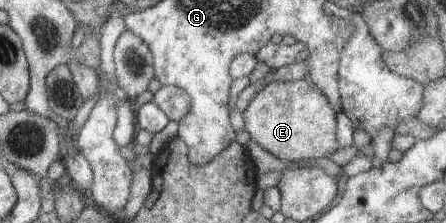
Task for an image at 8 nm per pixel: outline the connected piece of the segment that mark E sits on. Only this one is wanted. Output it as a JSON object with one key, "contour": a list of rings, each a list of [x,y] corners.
{"contour":[[[309,77],[266,84],[249,102],[242,115],[250,139],[288,166],[318,162],[340,148],[336,136],[336,111]]]}

